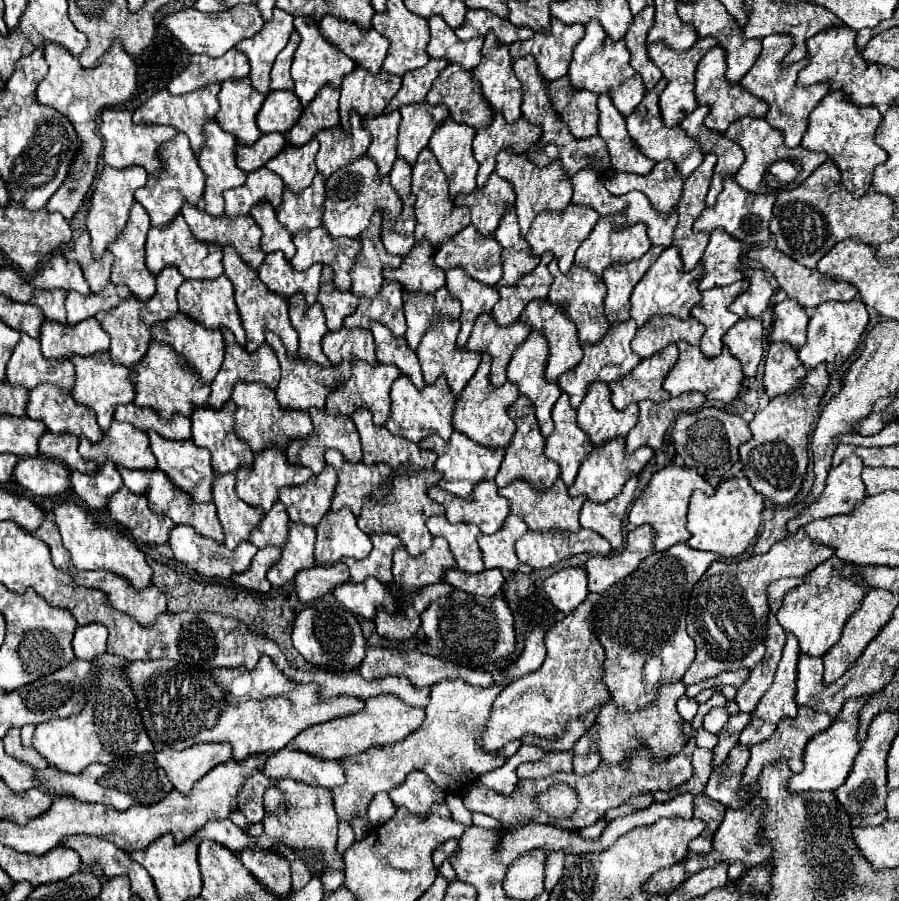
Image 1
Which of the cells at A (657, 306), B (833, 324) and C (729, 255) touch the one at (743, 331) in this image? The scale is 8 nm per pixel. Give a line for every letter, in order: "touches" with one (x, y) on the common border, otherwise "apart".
A: apart
B: apart
C: apart

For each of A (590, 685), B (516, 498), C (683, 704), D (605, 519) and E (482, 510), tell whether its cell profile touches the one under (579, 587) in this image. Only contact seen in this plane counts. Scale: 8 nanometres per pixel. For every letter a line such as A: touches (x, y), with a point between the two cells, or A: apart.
A: touches (579, 604)
B: apart
C: apart
D: apart
E: apart

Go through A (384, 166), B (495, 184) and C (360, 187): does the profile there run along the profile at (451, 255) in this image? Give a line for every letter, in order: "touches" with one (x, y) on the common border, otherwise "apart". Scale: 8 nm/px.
A: apart
B: touches (478, 232)
C: apart

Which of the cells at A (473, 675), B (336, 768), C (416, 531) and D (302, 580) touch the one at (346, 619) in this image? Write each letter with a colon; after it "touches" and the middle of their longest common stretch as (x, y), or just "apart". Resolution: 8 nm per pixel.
A: touches (364, 656)
B: apart
C: apart
D: touches (318, 597)

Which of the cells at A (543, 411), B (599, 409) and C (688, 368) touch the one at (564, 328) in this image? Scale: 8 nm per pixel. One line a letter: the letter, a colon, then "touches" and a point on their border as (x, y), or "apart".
A: touches (548, 354)
B: apart
C: apart

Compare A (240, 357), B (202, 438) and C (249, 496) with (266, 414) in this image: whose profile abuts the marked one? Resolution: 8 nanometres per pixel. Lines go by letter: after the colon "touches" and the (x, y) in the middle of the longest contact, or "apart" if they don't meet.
A: touches (250, 381)
B: touches (235, 430)
C: touches (270, 445)

